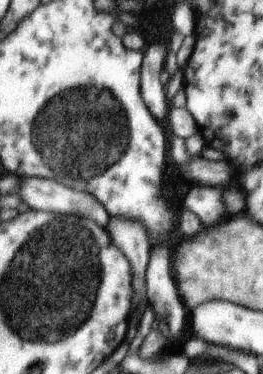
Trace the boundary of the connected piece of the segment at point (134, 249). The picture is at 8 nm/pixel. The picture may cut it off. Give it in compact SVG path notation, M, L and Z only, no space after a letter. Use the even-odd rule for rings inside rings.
M113 217L108 229L113 235L115 244L128 256L132 262L134 272L134 285L136 290L134 308L132 309L132 322L130 323L130 331L128 340L137 336L139 330L139 322L134 320L135 310L137 306L145 300L148 300L148 282L147 274L152 257L152 236L149 227L139 219L130 219L127 217Z

